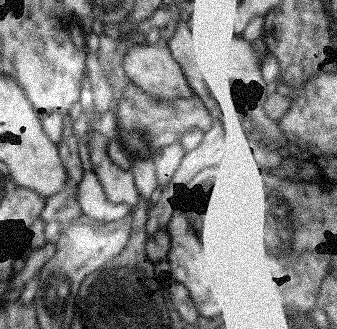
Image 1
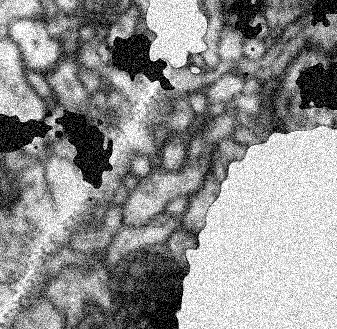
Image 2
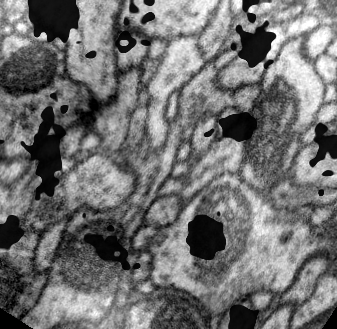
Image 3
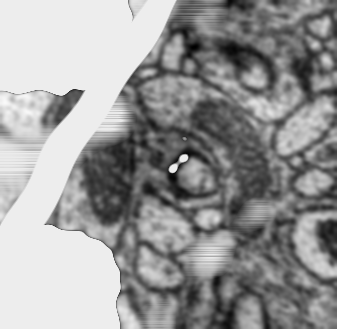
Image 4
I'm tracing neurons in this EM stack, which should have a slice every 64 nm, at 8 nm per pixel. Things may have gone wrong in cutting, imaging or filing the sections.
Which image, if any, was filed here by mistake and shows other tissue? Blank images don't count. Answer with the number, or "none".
4

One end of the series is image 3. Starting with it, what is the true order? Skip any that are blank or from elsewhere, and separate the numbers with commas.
3, 1, 2

